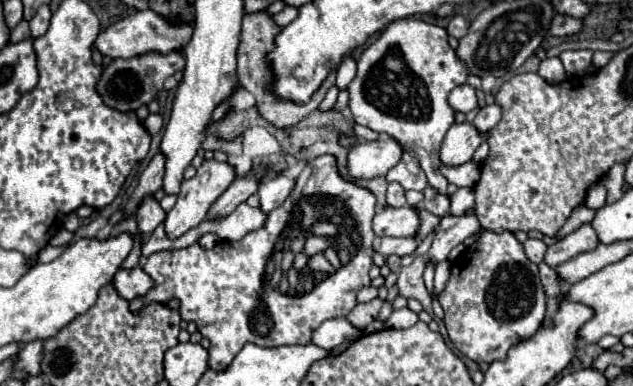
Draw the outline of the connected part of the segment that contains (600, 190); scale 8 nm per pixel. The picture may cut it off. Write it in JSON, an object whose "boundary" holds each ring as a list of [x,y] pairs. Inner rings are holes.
{"boundary":[[[601,181],[591,186],[587,192],[585,203],[589,207],[603,207],[606,204],[606,188]]]}

